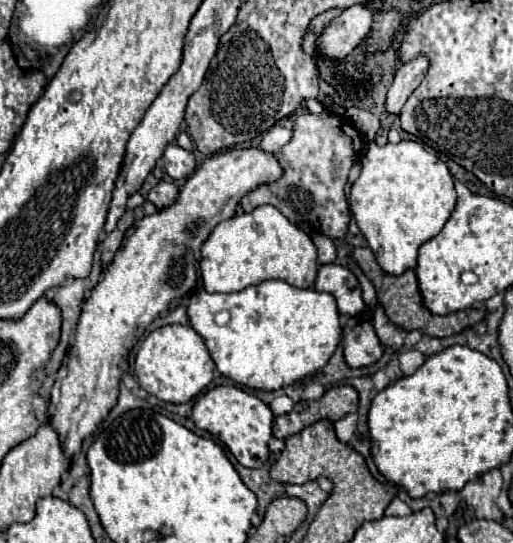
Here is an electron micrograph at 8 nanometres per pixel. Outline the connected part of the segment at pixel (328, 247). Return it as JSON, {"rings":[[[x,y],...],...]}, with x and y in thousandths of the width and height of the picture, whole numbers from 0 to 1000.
{"rings":[[[612,431],[608,435],[612,449],[616,449],[616,460],[620,460],[620,483],[624,486],[643,486],[655,479],[655,457],[651,457],[651,446],[632,435],[632,431]]]}

